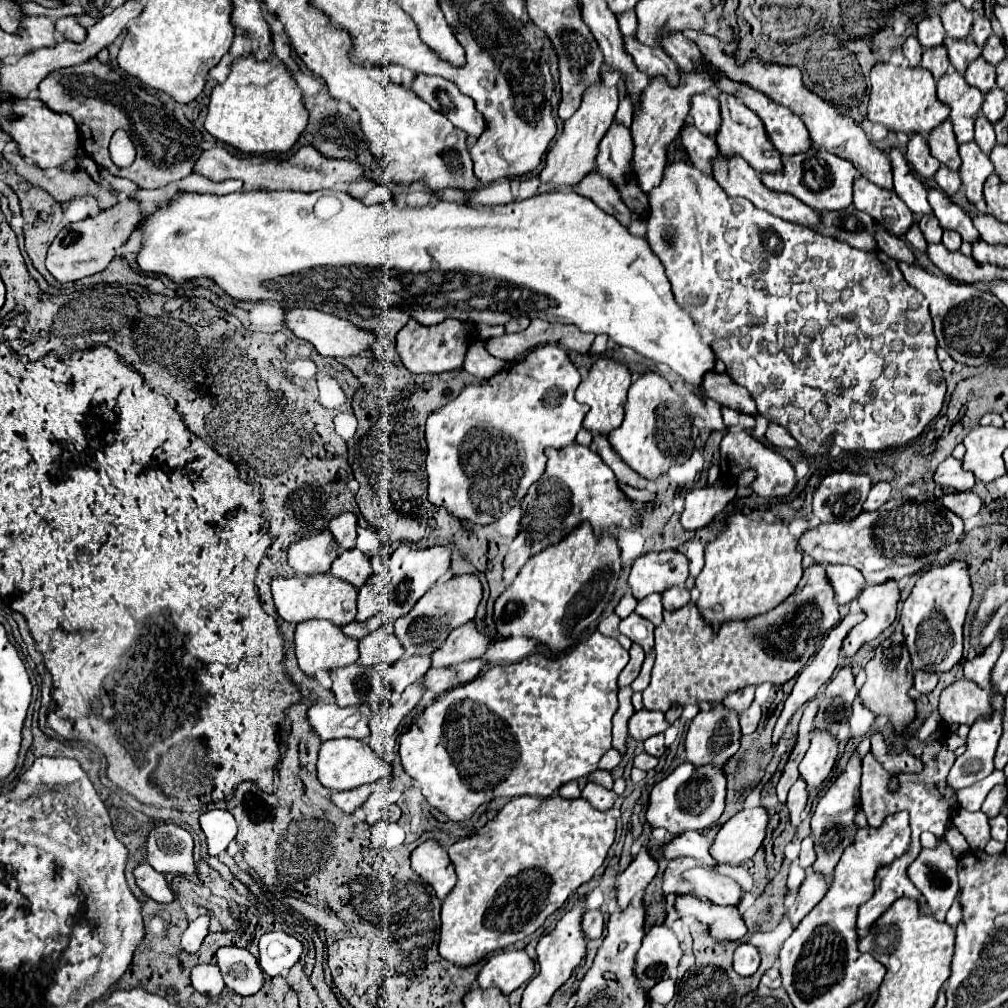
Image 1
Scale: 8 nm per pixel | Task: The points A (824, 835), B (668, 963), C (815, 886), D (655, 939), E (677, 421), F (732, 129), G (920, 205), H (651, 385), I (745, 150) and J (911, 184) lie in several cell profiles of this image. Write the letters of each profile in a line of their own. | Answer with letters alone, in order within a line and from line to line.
A
B D
C
E H
F I
G J

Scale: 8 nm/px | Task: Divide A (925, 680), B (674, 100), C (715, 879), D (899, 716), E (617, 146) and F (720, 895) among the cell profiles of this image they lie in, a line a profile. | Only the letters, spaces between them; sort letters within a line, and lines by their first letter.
A
B
C F
D
E

